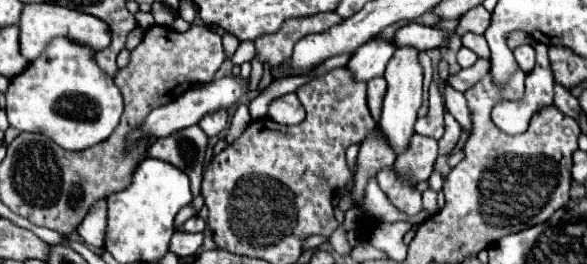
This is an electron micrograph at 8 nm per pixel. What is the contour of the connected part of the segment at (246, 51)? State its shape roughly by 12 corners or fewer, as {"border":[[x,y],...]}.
{"border":[[254,41],[240,43],[232,55],[234,65],[252,61],[256,55]]}

